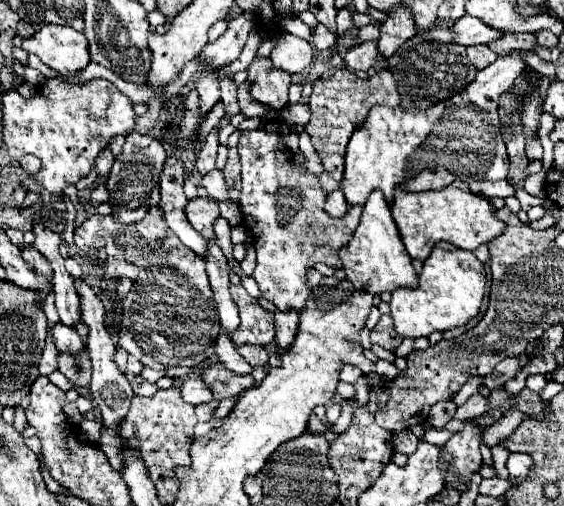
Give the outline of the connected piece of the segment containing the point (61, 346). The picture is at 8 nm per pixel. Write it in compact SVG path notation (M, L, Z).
M56 323L52 329L50 329L50 335L54 339L54 345L58 351L64 351L64 353L70 353L70 355L76 355L84 345L76 333L76 329L70 329L66 327L64 323Z

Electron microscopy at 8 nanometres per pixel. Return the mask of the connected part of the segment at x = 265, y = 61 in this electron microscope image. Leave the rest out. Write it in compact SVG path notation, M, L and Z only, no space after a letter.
M254 57L246 73L250 83L250 95L254 101L270 105L274 109L282 109L288 105L290 73L276 69L270 57Z

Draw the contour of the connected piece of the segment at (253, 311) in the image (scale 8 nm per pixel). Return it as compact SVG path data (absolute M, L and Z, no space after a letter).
M232 285L230 293L240 311L240 325L232 333L232 343L236 347L270 345L274 341L274 315L266 311L258 299L252 299L242 285Z

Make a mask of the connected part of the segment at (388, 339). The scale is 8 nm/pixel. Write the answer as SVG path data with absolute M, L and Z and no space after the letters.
M382 315L380 321L376 323L376 327L372 329L372 343L384 347L384 349L396 349L402 343L402 335L396 333L396 329L392 327L392 317L390 315Z

